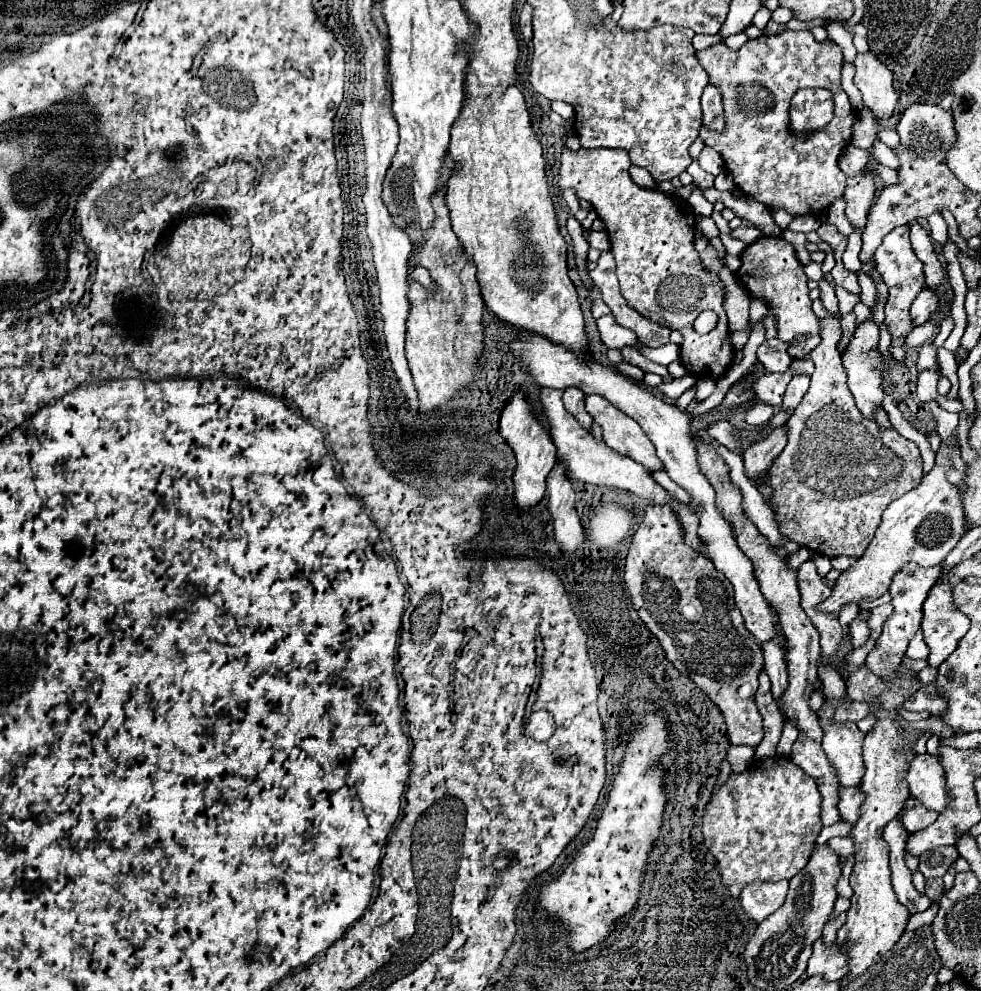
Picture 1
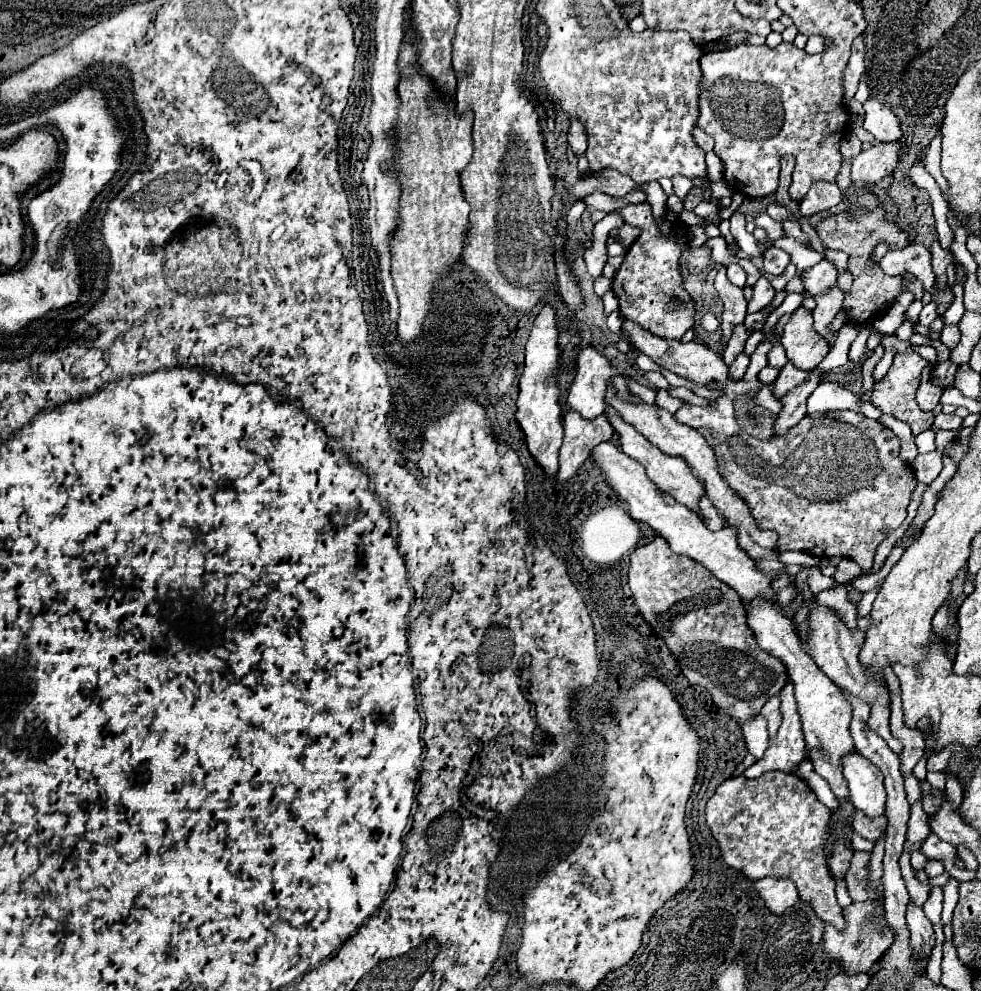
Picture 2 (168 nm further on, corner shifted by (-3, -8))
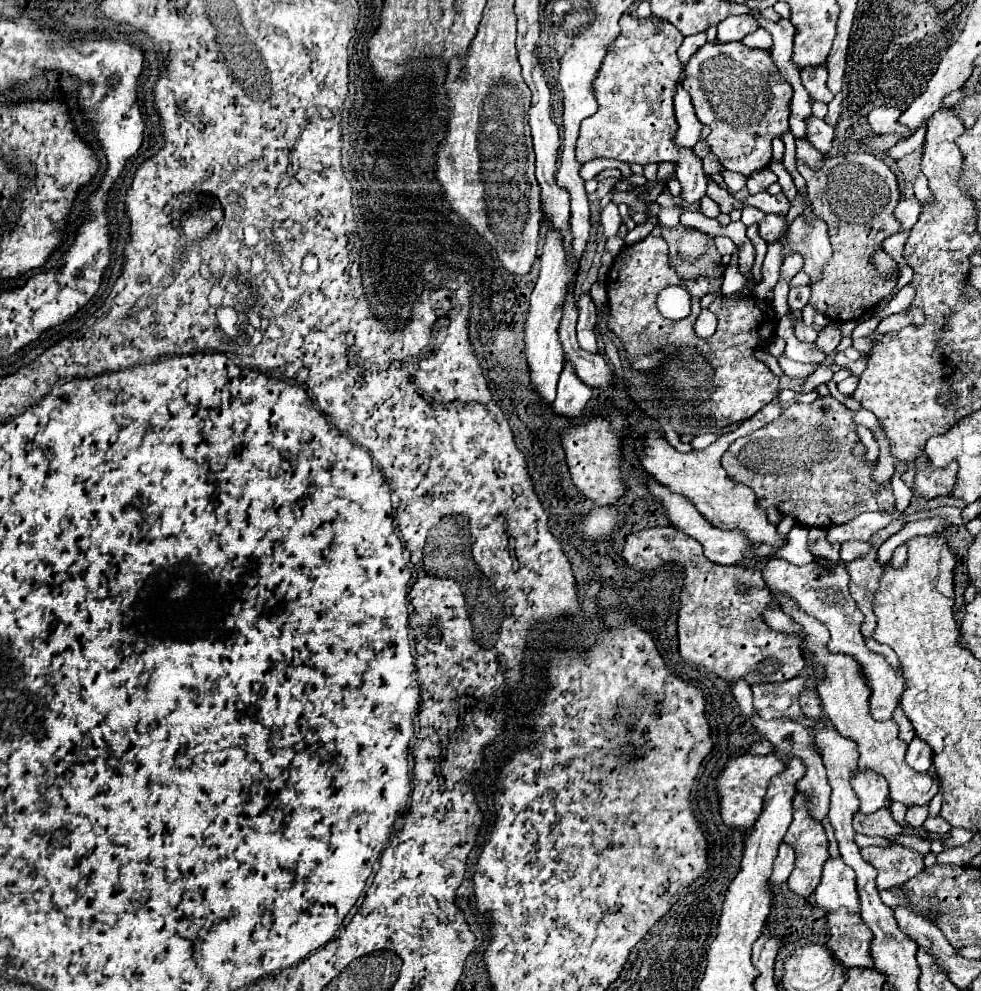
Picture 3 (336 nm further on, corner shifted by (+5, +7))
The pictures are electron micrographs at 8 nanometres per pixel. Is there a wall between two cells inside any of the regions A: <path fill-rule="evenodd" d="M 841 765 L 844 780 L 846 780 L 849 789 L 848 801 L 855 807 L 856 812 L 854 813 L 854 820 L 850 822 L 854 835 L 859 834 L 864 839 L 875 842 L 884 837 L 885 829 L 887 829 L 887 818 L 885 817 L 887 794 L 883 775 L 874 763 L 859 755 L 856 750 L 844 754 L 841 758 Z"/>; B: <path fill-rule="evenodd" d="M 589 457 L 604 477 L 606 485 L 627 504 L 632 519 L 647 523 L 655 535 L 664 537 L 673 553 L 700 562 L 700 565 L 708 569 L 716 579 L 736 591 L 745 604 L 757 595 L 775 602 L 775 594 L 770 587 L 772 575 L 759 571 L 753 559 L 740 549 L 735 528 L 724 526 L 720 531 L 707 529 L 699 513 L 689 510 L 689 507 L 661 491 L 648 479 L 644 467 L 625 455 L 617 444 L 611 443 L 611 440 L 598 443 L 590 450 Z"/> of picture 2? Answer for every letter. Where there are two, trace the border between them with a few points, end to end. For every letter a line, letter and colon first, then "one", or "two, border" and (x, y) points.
A: two, border (855, 810), (862, 810), (869, 817), (884, 816)
B: one

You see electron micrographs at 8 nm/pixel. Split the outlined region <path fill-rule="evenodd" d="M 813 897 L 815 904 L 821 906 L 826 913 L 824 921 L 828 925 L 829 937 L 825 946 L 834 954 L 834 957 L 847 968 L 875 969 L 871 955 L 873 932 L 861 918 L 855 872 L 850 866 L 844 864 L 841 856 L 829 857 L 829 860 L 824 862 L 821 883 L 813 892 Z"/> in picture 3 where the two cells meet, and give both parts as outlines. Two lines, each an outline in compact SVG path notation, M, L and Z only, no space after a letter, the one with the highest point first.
M841 856L824 862L821 883L813 892L815 904L825 913L846 907L849 912L860 913L854 869L844 864Z
M840 907L826 913L829 937L825 946L847 968L875 969L871 955L873 932L864 924L860 913Z

